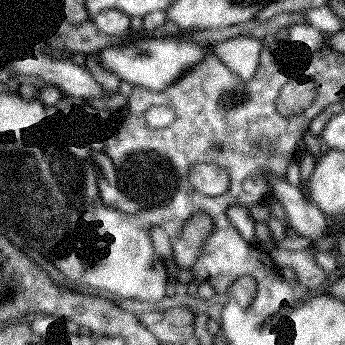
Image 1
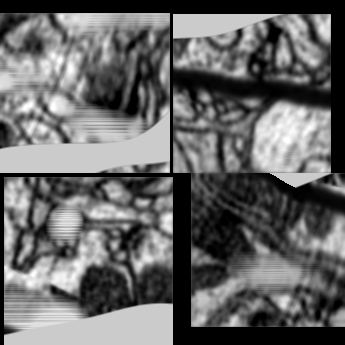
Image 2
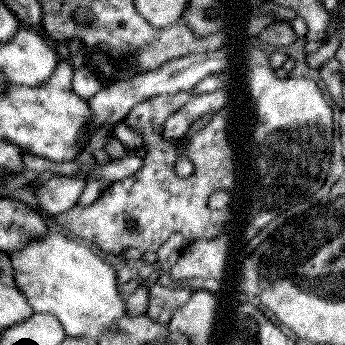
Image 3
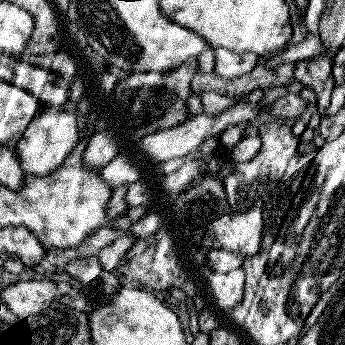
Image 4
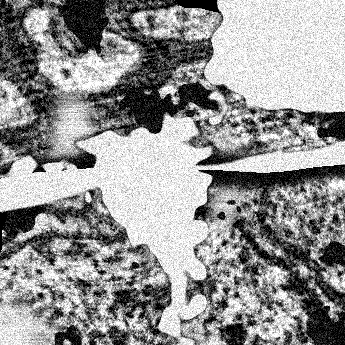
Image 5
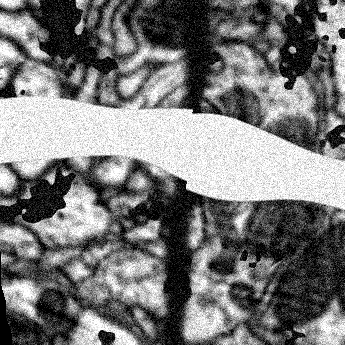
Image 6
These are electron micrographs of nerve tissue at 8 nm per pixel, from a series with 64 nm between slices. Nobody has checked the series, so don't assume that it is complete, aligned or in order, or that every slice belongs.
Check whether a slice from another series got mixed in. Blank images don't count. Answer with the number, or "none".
5

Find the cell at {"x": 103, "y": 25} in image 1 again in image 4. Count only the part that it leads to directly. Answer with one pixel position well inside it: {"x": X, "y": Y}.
{"x": 229, "y": 66}

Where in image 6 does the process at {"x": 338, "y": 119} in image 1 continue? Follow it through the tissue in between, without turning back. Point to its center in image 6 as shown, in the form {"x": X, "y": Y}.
{"x": 36, "y": 88}

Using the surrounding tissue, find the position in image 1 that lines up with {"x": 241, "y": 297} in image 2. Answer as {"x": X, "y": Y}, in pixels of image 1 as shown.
{"x": 6, "y": 325}

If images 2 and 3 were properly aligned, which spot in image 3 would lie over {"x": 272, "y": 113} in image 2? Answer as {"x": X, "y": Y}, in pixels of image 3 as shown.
{"x": 93, "y": 265}

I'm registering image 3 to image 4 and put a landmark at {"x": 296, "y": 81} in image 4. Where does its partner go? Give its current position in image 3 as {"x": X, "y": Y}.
{"x": 283, "y": 8}

